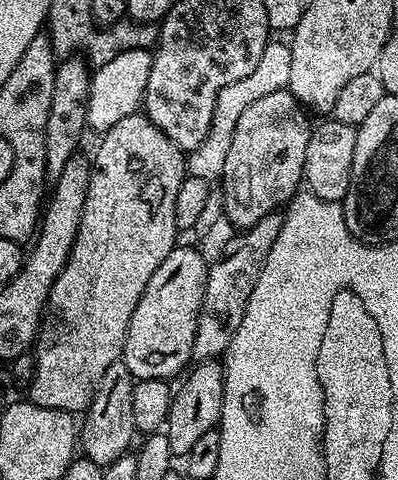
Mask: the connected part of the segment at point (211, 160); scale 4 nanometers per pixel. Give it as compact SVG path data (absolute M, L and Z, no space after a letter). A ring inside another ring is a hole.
M269 41L257 63L253 73L240 82L230 83L217 95L216 110L213 112L212 126L208 136L198 147L196 152L189 153L187 157L187 173L191 176L204 178L216 182L222 177L224 161L228 158L229 147L232 146L232 137L235 134L236 123L254 101L259 101L267 94L278 93L287 89L291 80L292 56L287 43Z

